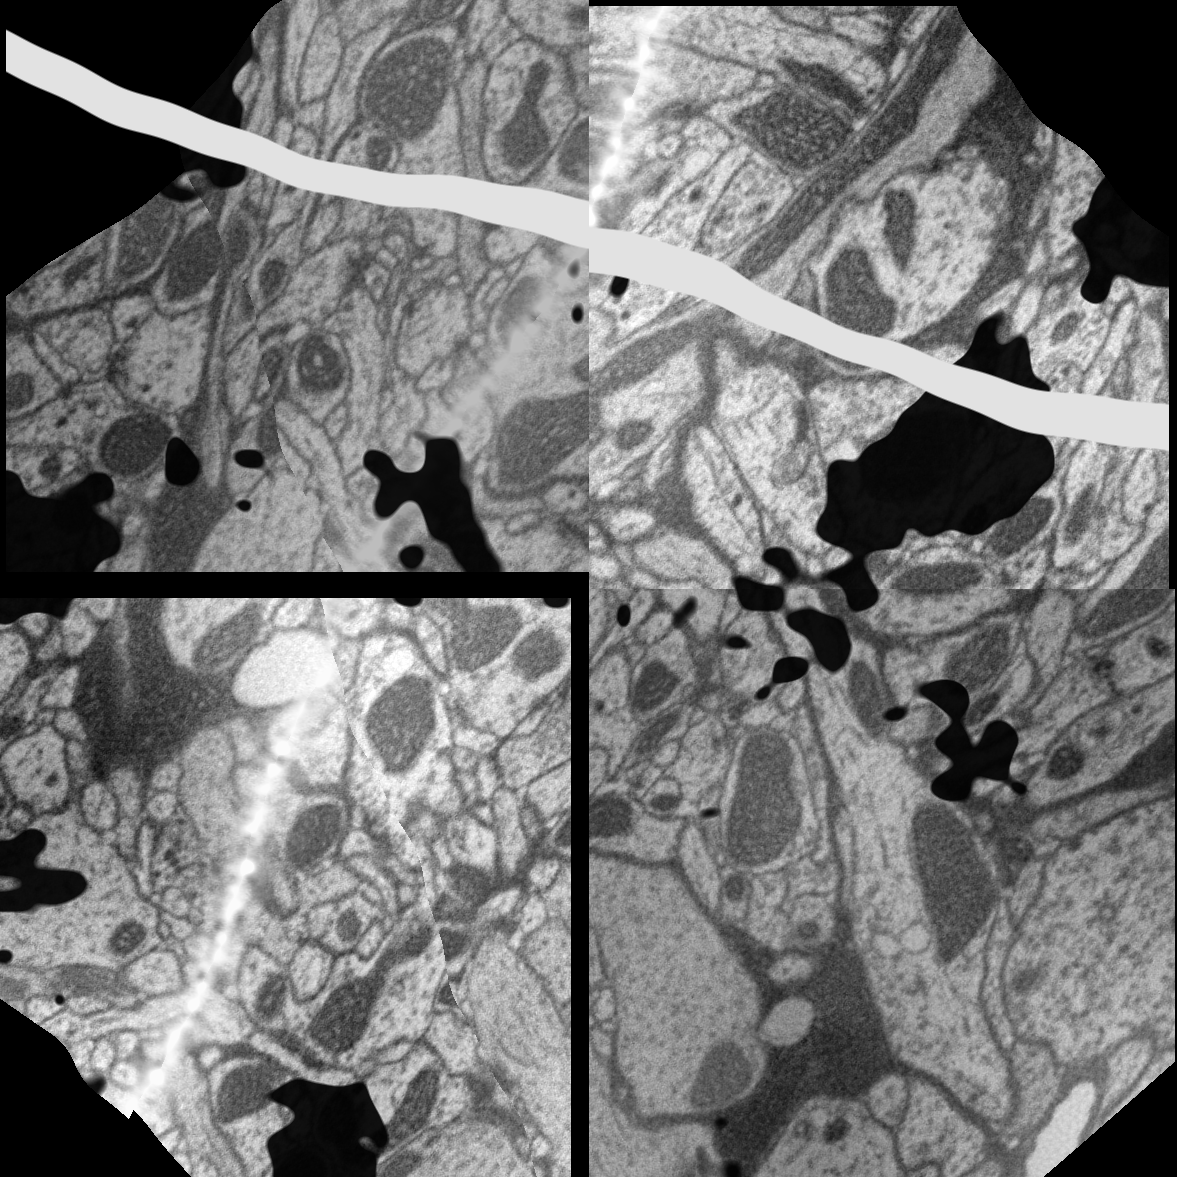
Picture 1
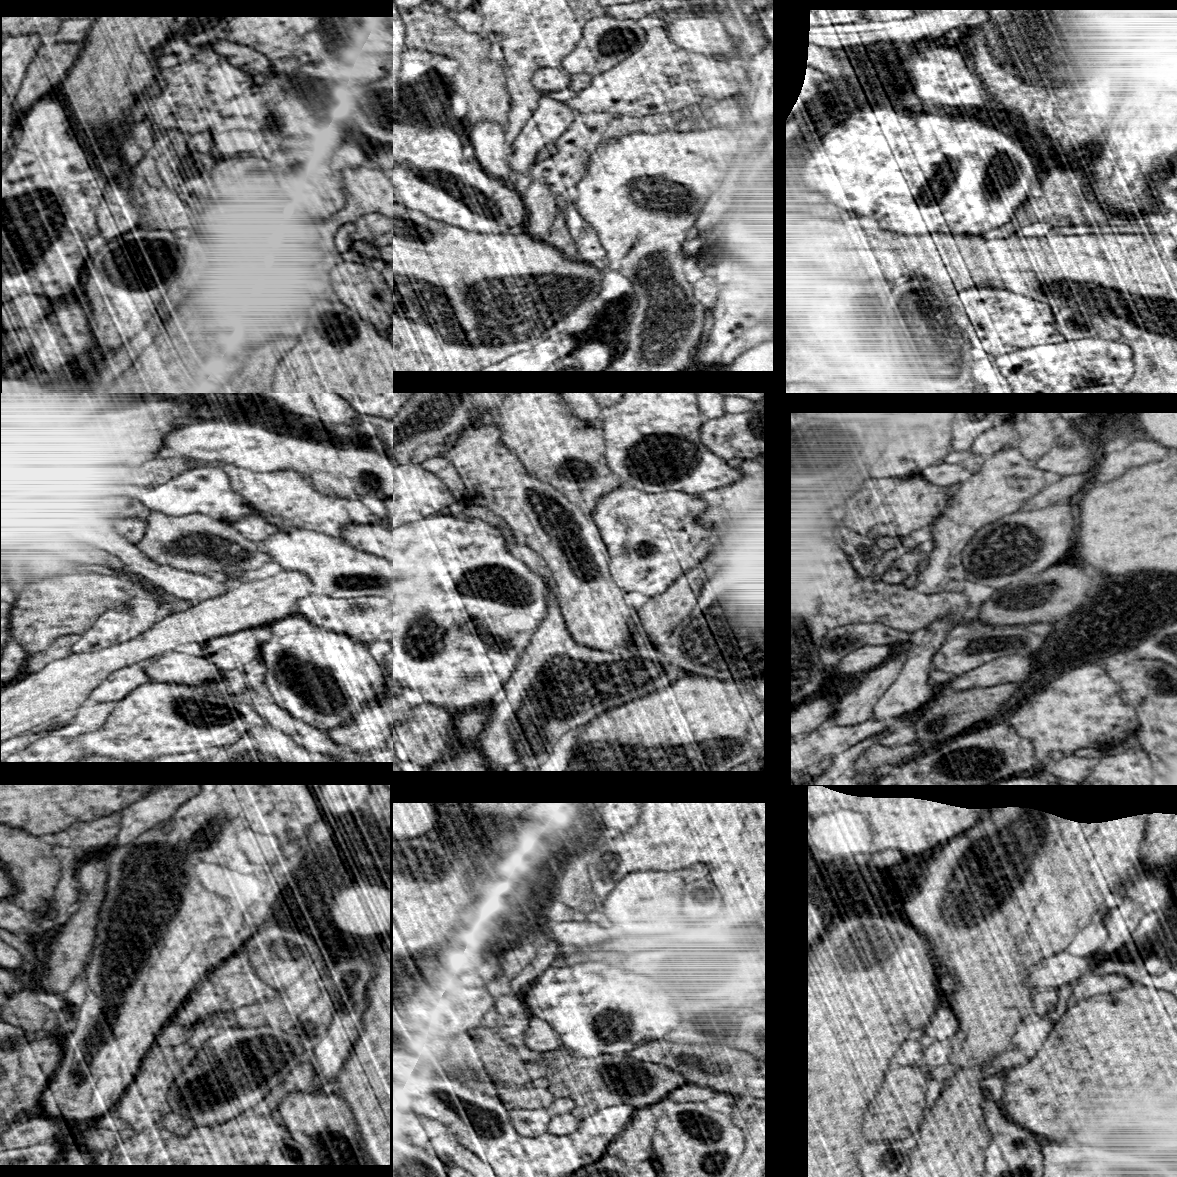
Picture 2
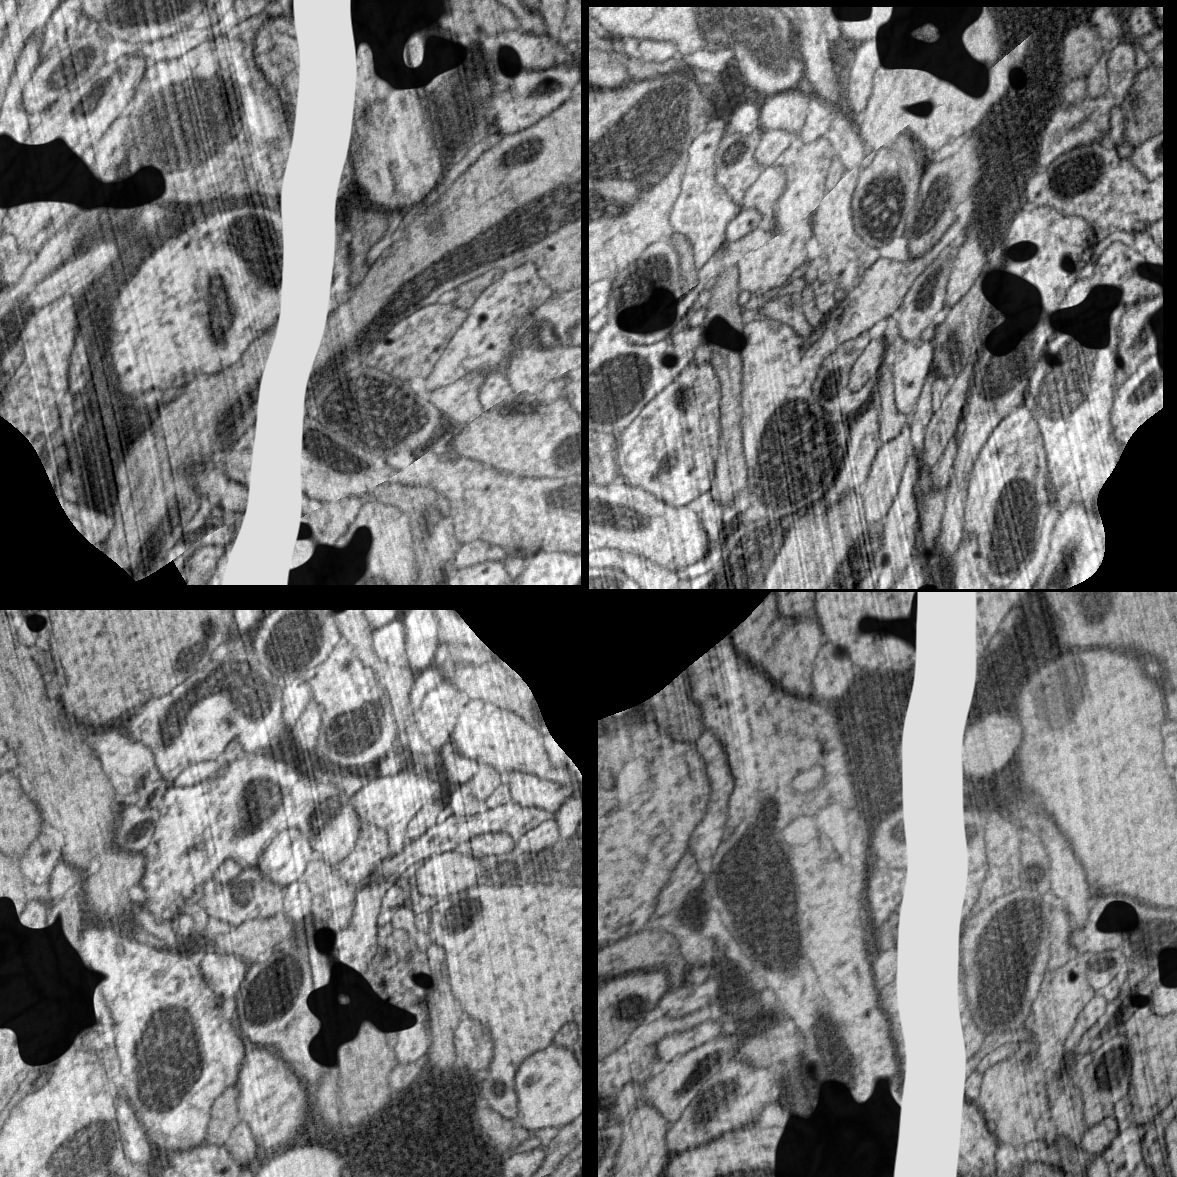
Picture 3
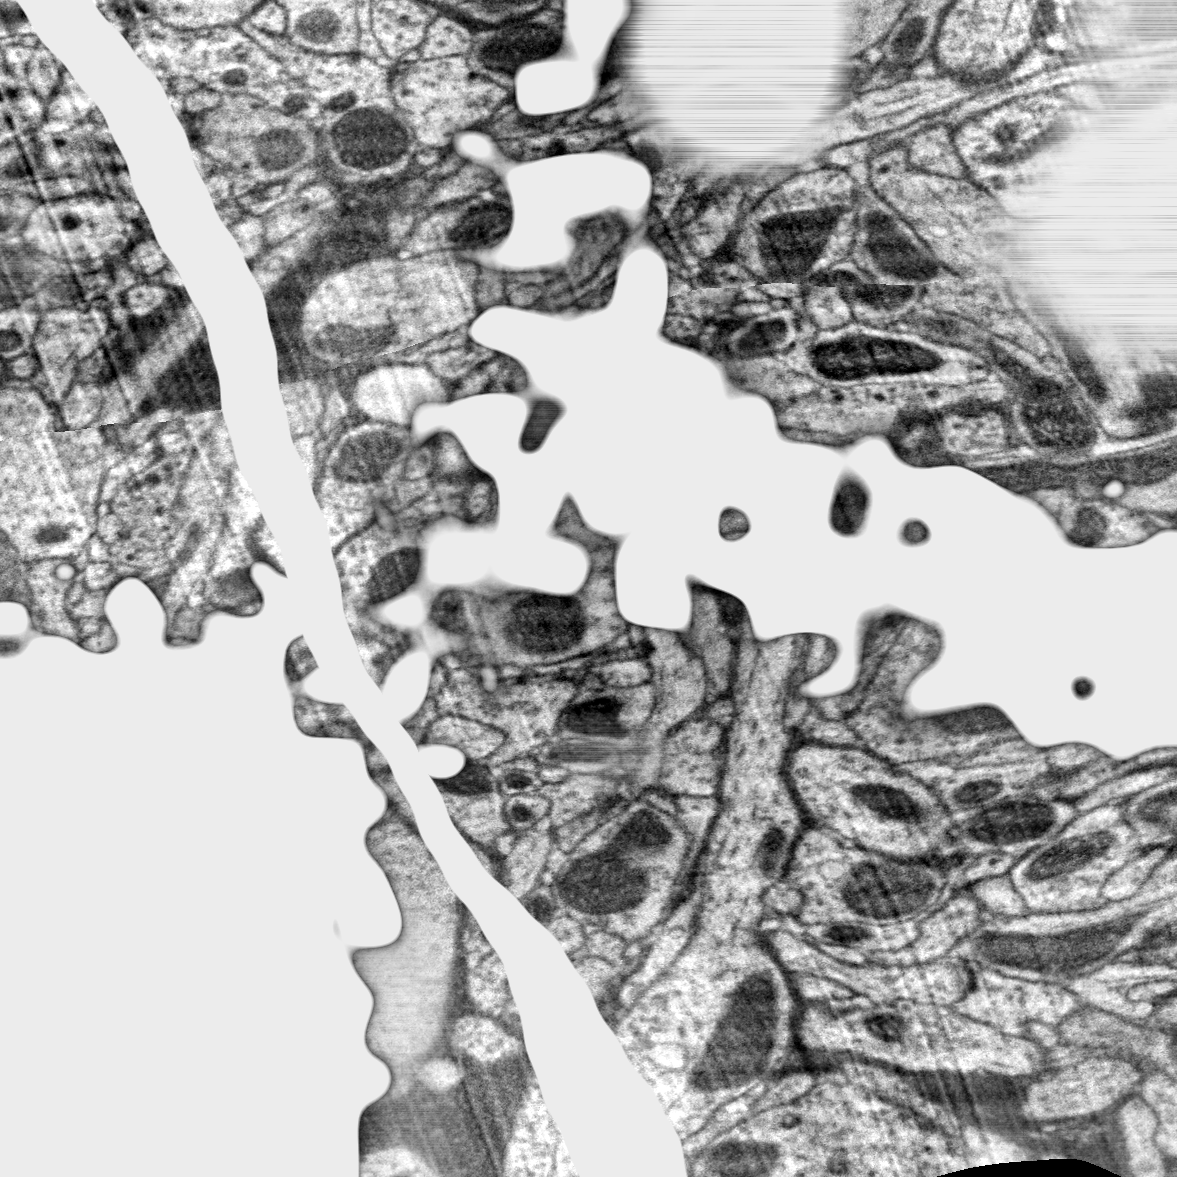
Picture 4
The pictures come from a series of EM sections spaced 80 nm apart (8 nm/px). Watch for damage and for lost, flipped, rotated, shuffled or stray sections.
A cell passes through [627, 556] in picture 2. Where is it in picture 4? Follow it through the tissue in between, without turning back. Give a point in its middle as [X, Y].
[808, 223]

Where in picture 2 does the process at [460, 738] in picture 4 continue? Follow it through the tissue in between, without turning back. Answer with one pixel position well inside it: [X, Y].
[702, 36]

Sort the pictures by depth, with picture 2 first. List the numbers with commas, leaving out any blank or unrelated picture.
2, 3, 1, 4

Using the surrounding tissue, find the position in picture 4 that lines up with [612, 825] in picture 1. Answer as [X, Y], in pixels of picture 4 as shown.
[471, 797]

